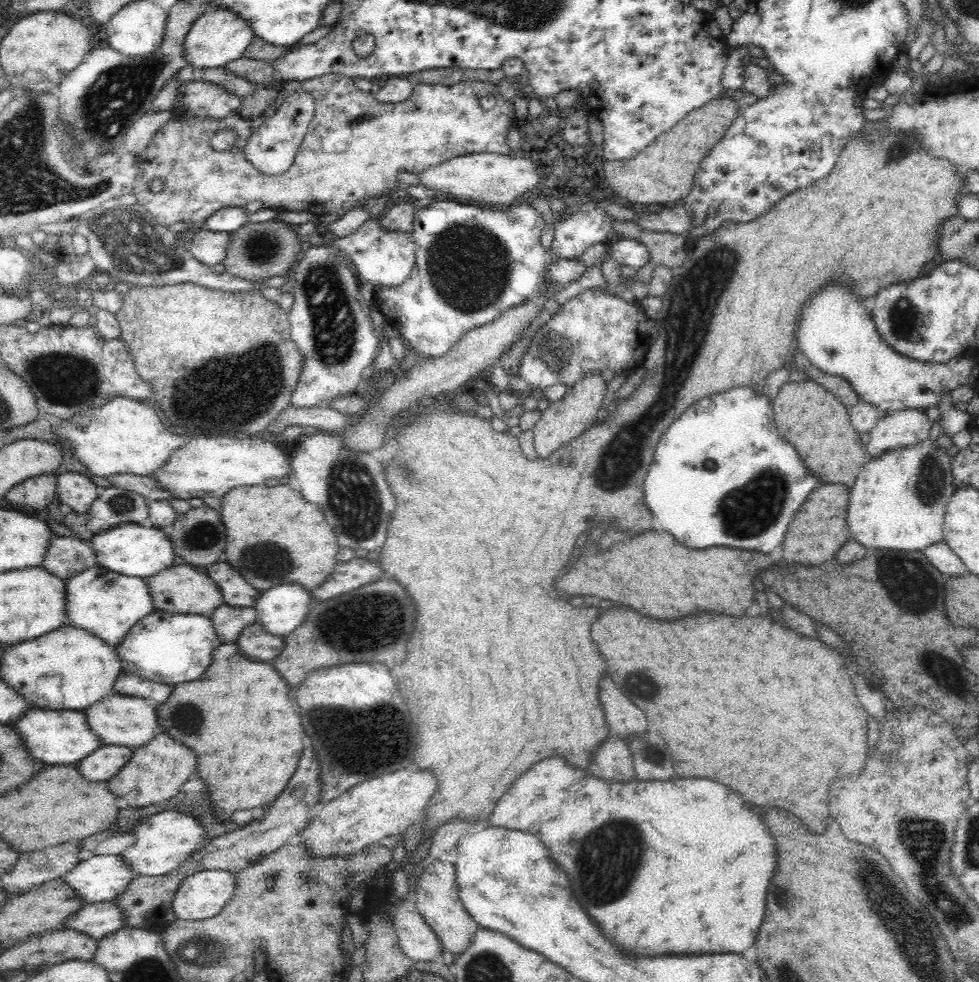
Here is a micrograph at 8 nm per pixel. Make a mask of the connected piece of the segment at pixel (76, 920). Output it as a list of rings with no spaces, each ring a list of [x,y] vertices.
[[[113,901],[87,903],[81,909],[78,909],[73,915],[70,915],[61,928],[70,928],[77,930],[96,941],[103,936],[116,932],[122,927],[123,923],[121,910]]]

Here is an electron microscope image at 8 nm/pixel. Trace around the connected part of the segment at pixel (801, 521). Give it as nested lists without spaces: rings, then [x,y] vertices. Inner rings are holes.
[[[826,483],[816,487],[790,521],[782,544],[782,561],[788,564],[819,565],[828,562],[851,538],[847,526],[850,488],[842,483]]]

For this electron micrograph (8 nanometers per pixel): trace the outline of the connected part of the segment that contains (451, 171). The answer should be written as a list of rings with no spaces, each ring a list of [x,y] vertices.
[[[474,153],[455,156],[439,165],[425,168],[418,174],[420,185],[430,190],[458,196],[462,200],[486,202],[487,206],[506,207],[514,205],[526,192],[539,192],[541,178],[532,159],[515,157],[512,154]]]

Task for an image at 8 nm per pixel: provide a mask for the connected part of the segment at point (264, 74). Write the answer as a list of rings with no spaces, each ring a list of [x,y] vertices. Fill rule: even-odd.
[[[242,57],[238,60],[228,62],[224,66],[230,74],[238,76],[248,82],[253,84],[262,83],[262,85],[275,85],[276,83],[284,84],[280,78],[278,78],[278,73],[274,71],[272,64],[268,61],[251,60]]]

